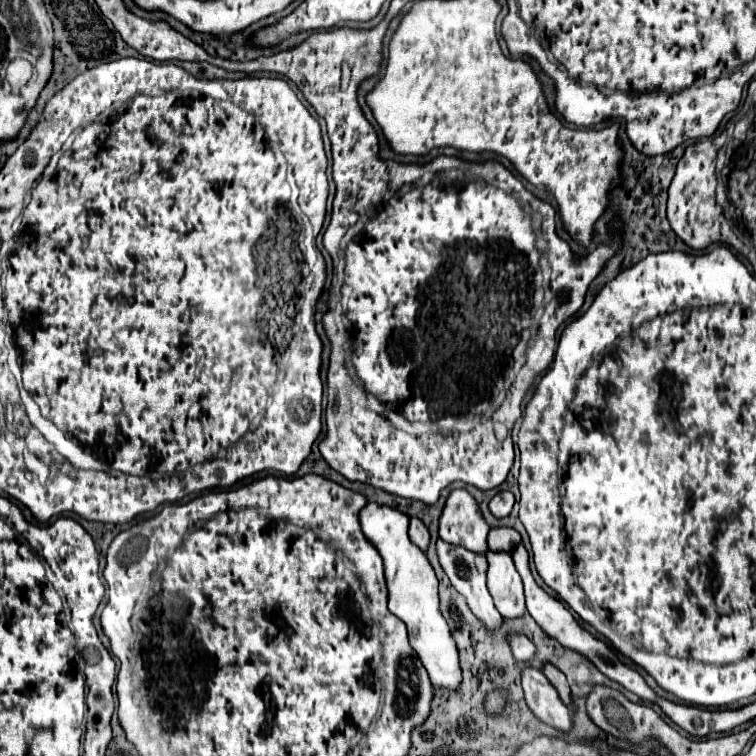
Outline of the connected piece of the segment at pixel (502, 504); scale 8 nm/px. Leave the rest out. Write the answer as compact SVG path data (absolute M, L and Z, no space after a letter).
M502 490L498 492L492 500L490 500L490 512L496 516L496 518L504 518L512 512L512 506L514 506L514 494L508 492L508 490Z

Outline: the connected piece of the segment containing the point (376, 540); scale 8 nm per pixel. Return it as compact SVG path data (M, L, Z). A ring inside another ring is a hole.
M368 502L368 506L360 512L362 532L376 546L376 550L384 560L384 572L388 584L388 610L408 626L410 646L416 650L422 664L426 666L432 684L440 688L458 690L460 688L458 646L452 638L448 622L440 614L438 578L426 554L416 544L410 542L408 522L410 518L402 514L398 508L376 502Z

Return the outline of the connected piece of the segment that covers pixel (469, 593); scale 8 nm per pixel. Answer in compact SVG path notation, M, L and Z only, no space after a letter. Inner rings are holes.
M438 540L436 544L438 548L438 558L440 558L440 564L444 568L444 572L448 574L452 586L466 598L466 604L470 606L472 614L482 622L482 626L488 630L488 632L496 632L504 626L504 616L496 610L494 606L494 600L486 588L486 570L488 570L488 562L484 556L480 554L474 554L462 546L452 546L452 544L446 544L444 540Z

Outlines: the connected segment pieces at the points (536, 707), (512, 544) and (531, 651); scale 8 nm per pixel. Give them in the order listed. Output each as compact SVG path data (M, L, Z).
M526 666L522 672L522 688L526 694L526 702L536 718L564 734L572 730L572 718L568 708L562 704L556 688L540 670Z
M492 528L488 536L488 546L492 552L512 552L522 542L514 528Z
M512 634L510 638L510 646L514 652L514 658L520 662L532 662L536 656L536 646L524 636L524 634Z

